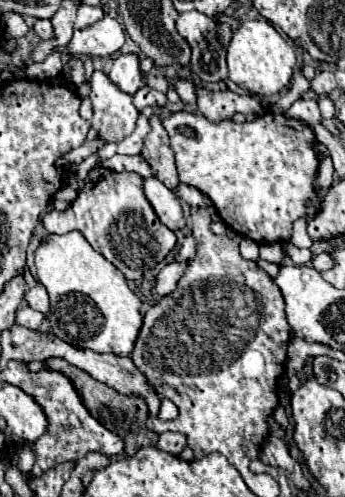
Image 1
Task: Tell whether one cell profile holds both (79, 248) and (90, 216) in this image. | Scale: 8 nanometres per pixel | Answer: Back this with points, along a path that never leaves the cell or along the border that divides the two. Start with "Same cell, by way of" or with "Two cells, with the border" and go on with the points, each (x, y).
Two cells, with the border (50, 233), (64, 236), (64, 234), (70, 232), (81, 232), (82, 236), (88, 241), (88, 244), (115, 266)

